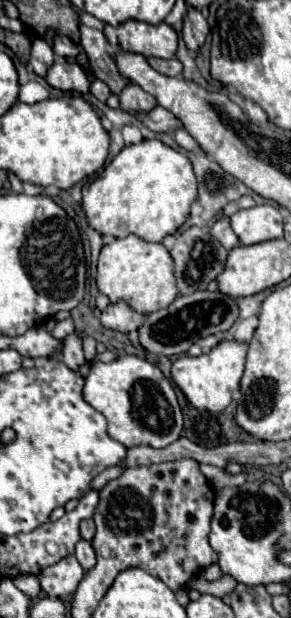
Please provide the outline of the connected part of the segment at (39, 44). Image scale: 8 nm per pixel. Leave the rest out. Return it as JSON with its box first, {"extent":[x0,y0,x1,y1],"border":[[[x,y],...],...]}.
{"extent":[30,39,54,77],"border":[[[34,39],[32,51],[30,51],[30,65],[32,65],[34,73],[40,77],[46,77],[46,71],[50,69],[52,63],[54,63],[52,47],[44,39]]]}

